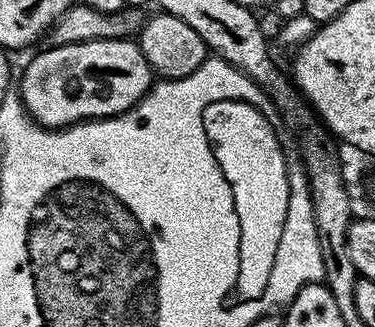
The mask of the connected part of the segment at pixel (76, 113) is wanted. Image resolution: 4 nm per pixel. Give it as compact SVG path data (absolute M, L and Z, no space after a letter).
M134 40L73 43L56 49L44 48L42 52L28 63L23 78L20 81L18 78L17 92L23 99L27 116L44 129L65 129L69 125L78 125L80 121L102 121L116 117L129 111L151 91L153 74Z

